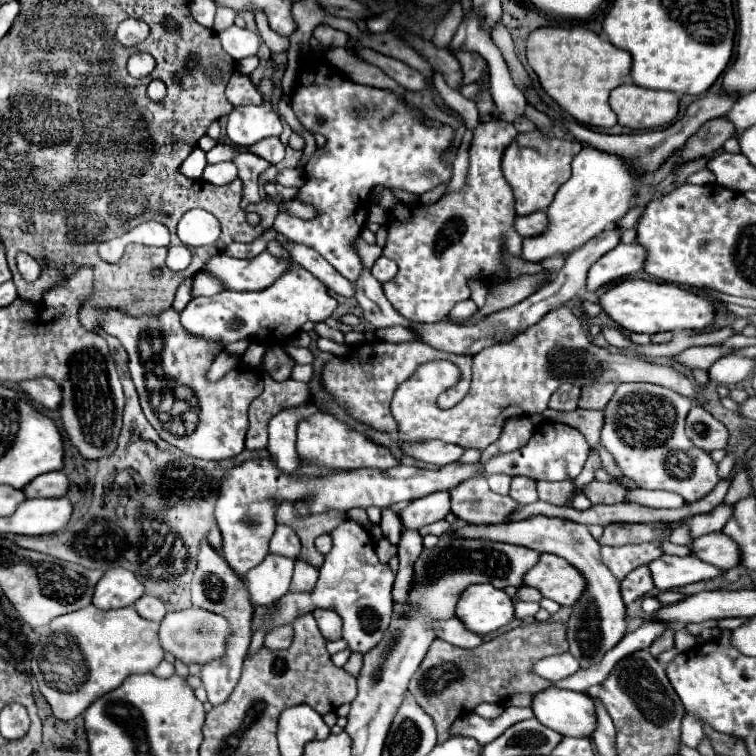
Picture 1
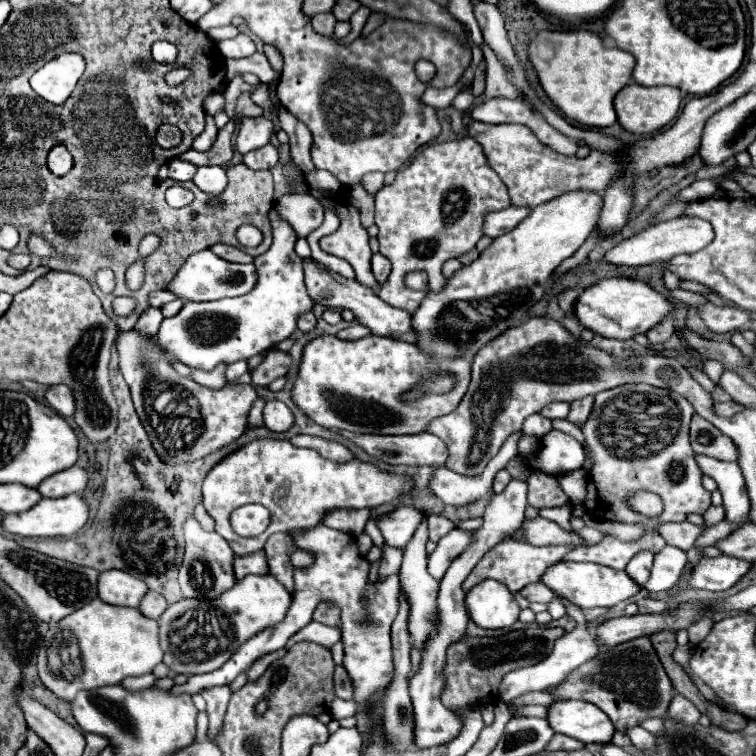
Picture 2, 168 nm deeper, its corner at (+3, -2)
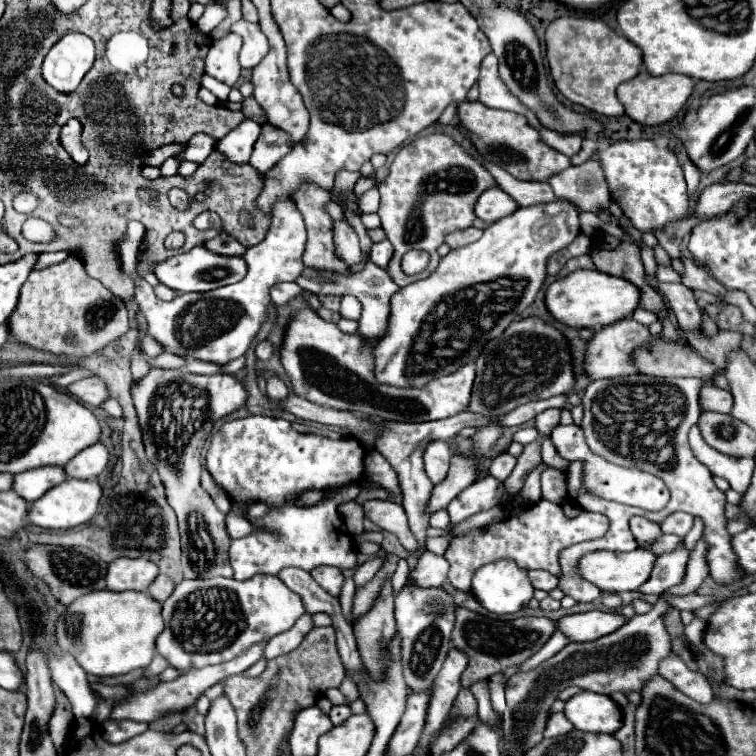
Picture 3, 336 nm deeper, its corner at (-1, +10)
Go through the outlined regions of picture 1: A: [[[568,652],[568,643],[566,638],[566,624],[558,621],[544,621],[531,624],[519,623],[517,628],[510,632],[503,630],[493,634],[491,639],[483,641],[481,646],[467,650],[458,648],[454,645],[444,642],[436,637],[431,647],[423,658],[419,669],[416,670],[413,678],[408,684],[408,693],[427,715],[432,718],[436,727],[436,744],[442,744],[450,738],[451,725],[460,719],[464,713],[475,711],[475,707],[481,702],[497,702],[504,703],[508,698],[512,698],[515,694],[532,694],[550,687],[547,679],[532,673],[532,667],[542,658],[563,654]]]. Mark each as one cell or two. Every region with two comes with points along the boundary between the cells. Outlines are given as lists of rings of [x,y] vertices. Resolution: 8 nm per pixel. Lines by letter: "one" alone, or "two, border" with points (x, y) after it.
A: one

